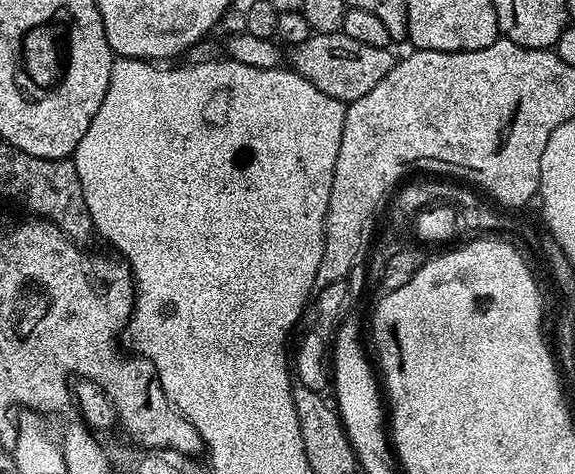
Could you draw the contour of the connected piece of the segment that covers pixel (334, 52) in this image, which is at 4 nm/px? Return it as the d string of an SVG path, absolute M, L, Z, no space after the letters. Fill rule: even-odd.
M314 32L303 44L292 47L293 62L291 68L299 76L303 76L319 92L327 92L335 100L346 104L359 100L359 96L367 96L387 72L391 72L395 54L389 48L370 48L368 44L359 44L359 40L351 40L351 36L343 33L319 34Z

